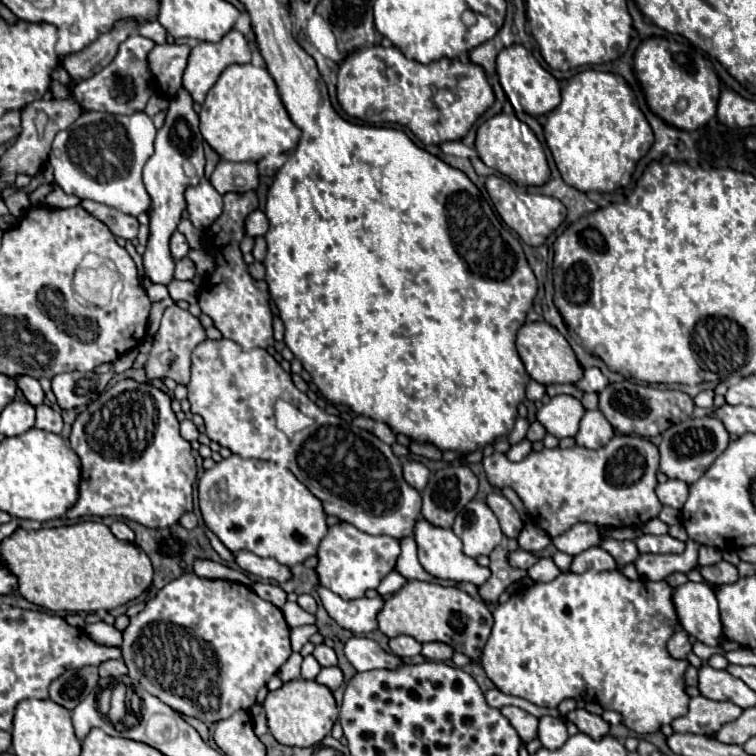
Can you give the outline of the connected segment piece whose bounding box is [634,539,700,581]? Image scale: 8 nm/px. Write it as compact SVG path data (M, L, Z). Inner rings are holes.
M692 539L686 541L686 551L680 555L652 555L652 553L642 553L638 555L638 559L634 561L636 571L642 579L648 581L662 581L664 577L668 577L674 571L680 573L688 573L690 569L698 567L698 543L694 543Z

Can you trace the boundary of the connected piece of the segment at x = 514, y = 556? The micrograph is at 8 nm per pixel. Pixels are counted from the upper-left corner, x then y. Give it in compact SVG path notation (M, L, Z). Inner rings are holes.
M514 551L514 553L510 553L510 565L512 567L518 567L518 569L530 569L534 563L536 563L538 559L532 555L532 553L528 553L528 551Z

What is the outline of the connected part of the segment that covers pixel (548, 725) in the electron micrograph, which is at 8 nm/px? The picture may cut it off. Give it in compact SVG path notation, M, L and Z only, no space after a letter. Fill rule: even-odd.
M540 717L538 725L538 739L546 749L558 749L568 739L566 725L556 717Z

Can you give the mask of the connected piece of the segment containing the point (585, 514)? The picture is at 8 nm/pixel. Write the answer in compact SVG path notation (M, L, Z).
M614 435L610 443L602 445L600 449L584 449L584 447L570 447L570 449L542 449L540 453L532 451L524 461L512 463L506 459L504 453L494 451L492 455L484 457L484 471L488 481L502 489L512 487L518 497L522 499L524 507L528 509L534 523L538 523L550 537L562 535L576 523L598 523L606 527L642 527L646 521L658 517L662 503L658 501L656 489L656 471L658 471L658 447L644 437L630 437L630 435Z

